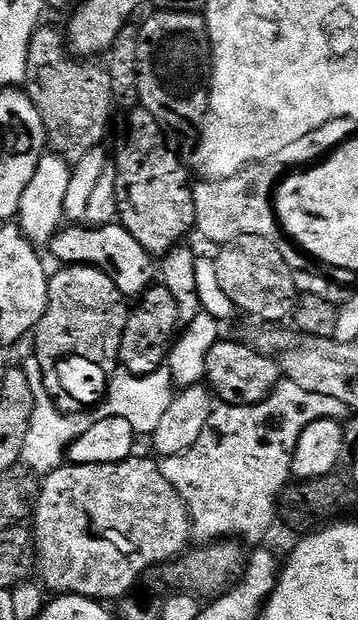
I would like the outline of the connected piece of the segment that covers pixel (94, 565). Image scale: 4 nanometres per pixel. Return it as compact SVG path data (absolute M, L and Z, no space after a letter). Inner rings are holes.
M134 456L116 462L115 464L83 464L74 466L72 464L62 464L59 469L52 470L51 473L44 475L41 484L41 494L37 498L37 508L33 512L31 519L31 533L35 543L35 566L41 570L41 578L46 591L54 590L54 595L78 594L84 598L96 598L106 600L120 600L134 589L137 577L144 572L148 566L157 566L160 562L168 563L170 560L186 553L187 547L191 542L191 523L189 521L189 507L179 496L179 492L171 484L167 484L167 476L163 476L160 465L156 461L152 462L149 458Z

